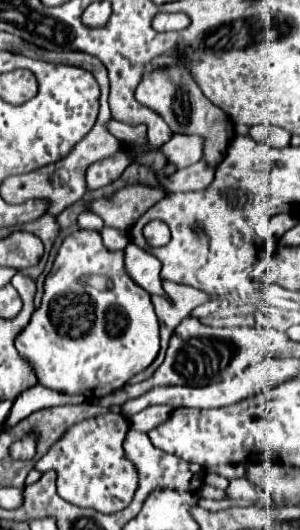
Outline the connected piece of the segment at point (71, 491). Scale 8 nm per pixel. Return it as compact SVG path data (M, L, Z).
M106 413L102 417L76 423L50 451L36 463L40 473L54 469L58 475L58 495L78 507L90 507L102 513L118 513L132 501L138 487L134 465L124 457L122 441L130 423L118 413Z

